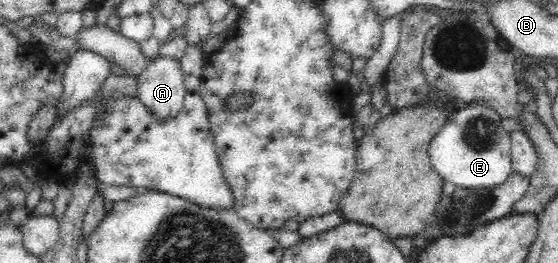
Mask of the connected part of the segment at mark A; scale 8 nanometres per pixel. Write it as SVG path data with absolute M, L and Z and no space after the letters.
M161 55L156 60L151 60L149 67L143 71L143 75L137 78L138 83L138 100L143 104L143 107L155 118L163 119L176 119L179 113L182 113L183 103L187 88L183 83L182 69L180 62Z

